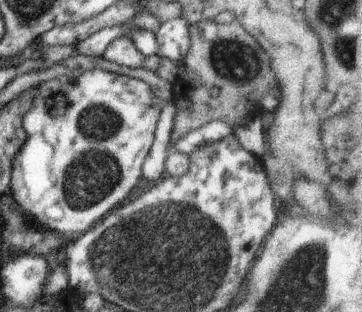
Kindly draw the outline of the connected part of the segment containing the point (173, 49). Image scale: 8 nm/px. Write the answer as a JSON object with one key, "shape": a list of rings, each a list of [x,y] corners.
{"shape":[[[182,17],[170,19],[161,24],[155,33],[158,56],[182,64],[191,47],[191,36],[186,20]]]}

